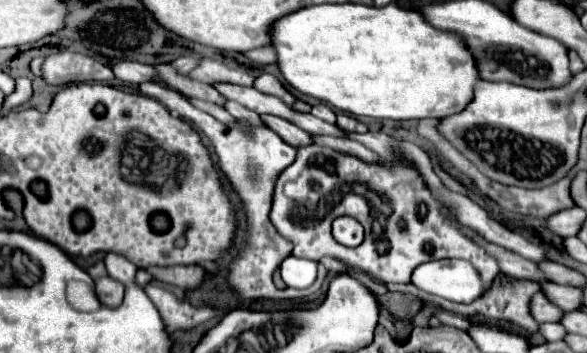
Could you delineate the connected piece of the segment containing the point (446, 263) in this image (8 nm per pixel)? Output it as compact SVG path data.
M438 259L416 267L412 283L426 293L456 303L472 303L488 287L478 269L466 259Z

